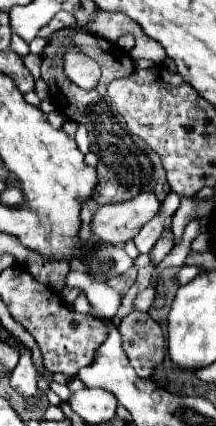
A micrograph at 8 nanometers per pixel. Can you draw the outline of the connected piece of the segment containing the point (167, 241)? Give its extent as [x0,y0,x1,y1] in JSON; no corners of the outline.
[149,230,173,270]

